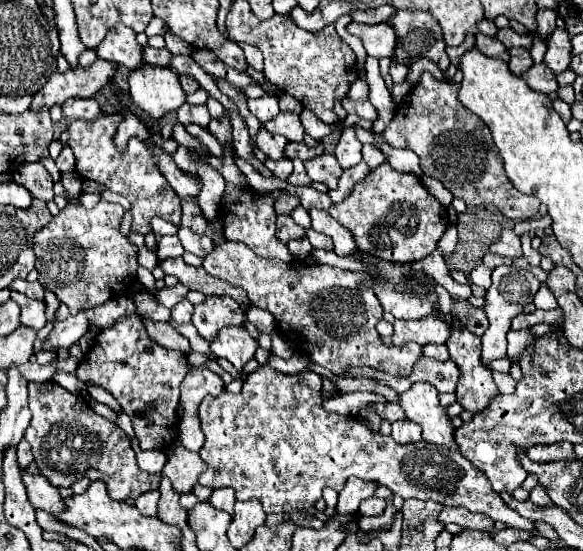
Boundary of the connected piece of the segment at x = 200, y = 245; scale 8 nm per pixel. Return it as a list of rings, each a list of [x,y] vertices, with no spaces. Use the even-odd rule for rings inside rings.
[[[179,228],[179,240],[181,240],[181,244],[183,244],[185,250],[193,252],[193,254],[199,256],[199,258],[205,258],[205,256],[211,254],[211,250],[215,248],[213,238],[209,238],[209,236],[199,236],[199,234],[191,232],[189,228]]]

